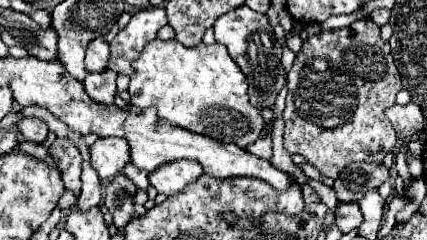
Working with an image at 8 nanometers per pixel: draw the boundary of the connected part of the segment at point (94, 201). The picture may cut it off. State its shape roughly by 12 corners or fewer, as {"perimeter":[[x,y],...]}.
{"perimeter":[[82,139],[82,191],[76,205],[88,211],[100,203],[102,185]]}

